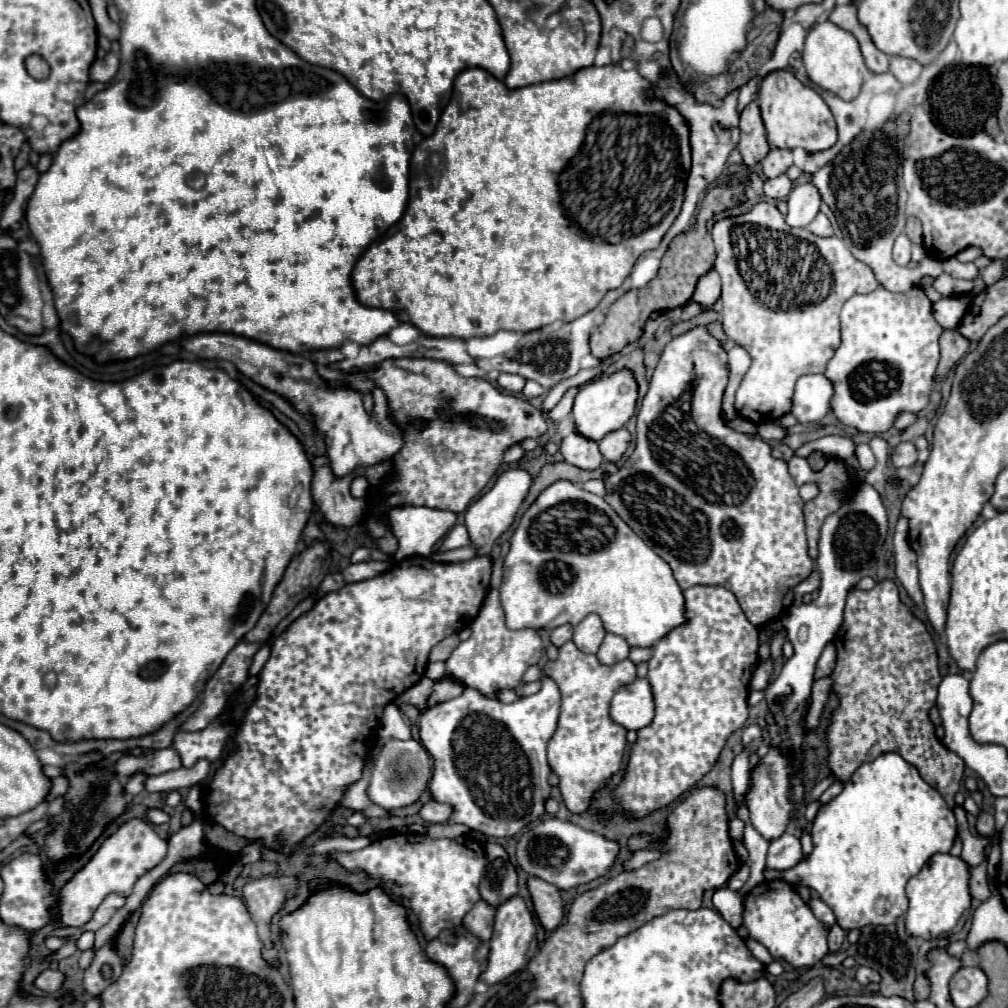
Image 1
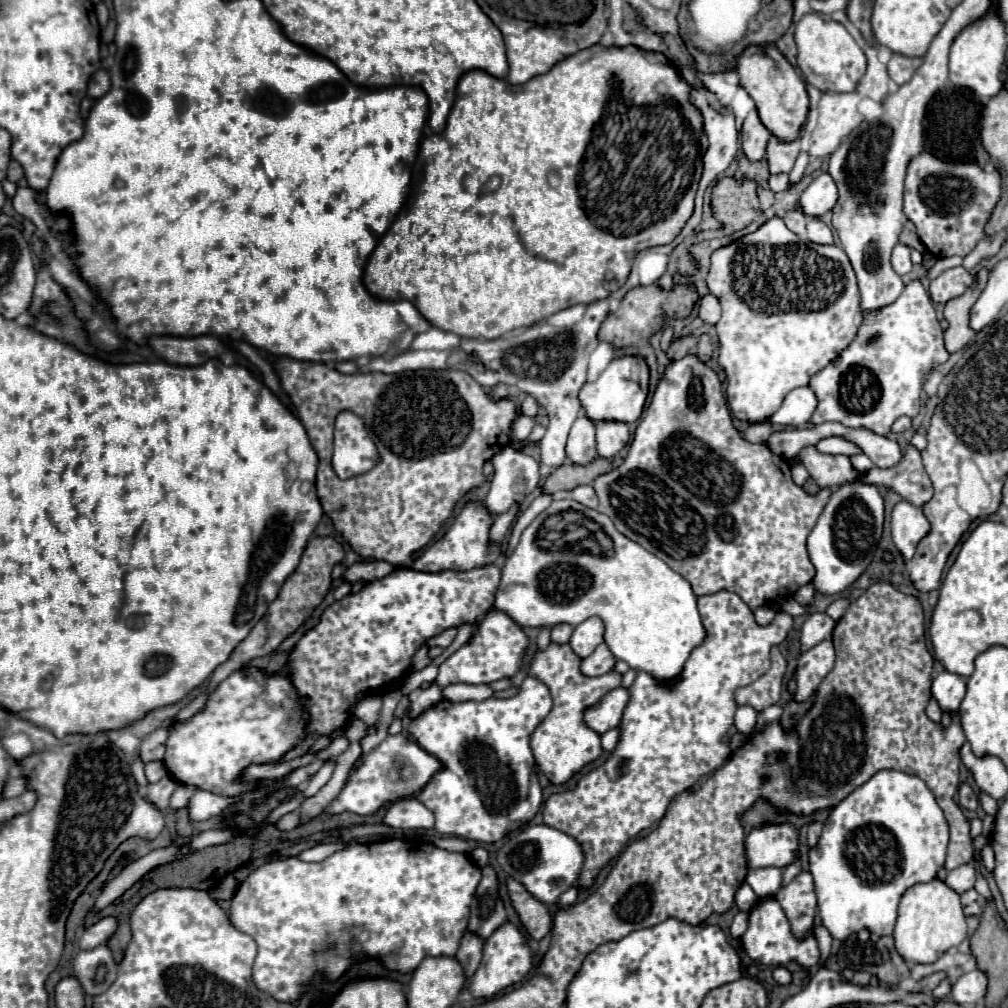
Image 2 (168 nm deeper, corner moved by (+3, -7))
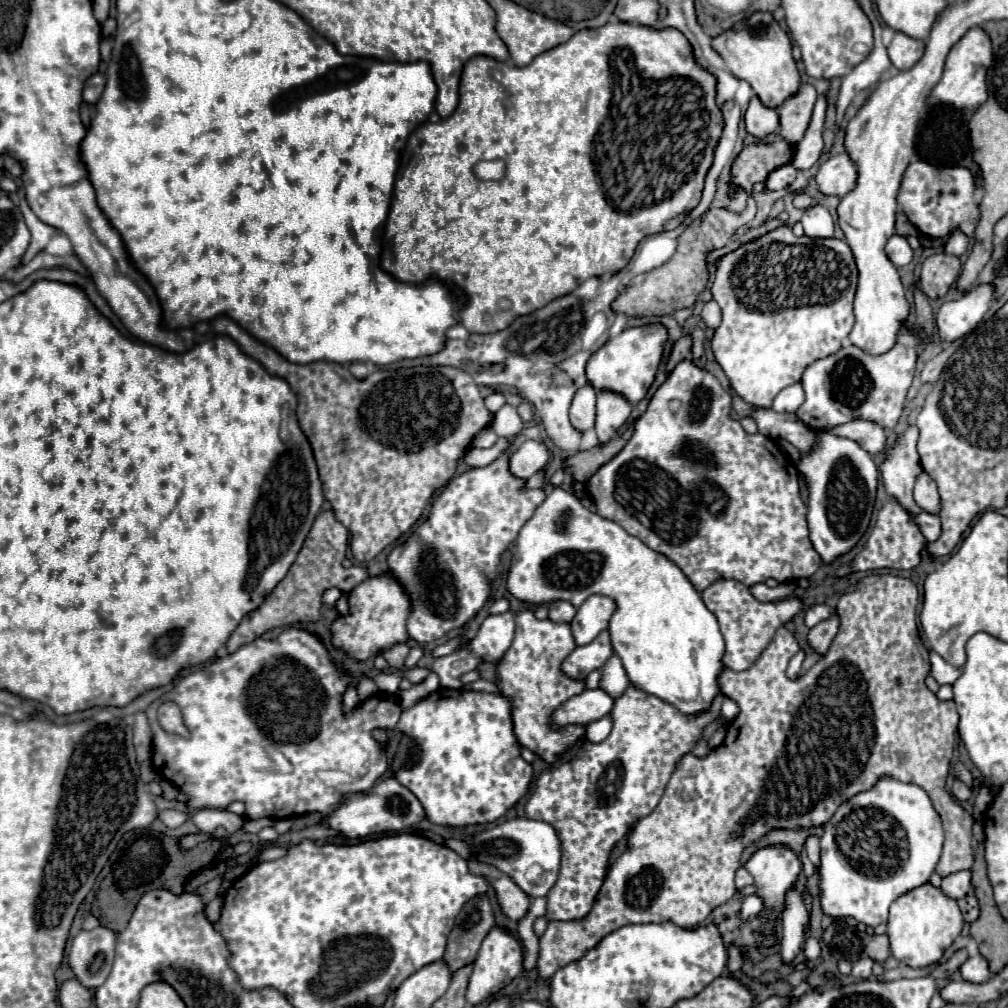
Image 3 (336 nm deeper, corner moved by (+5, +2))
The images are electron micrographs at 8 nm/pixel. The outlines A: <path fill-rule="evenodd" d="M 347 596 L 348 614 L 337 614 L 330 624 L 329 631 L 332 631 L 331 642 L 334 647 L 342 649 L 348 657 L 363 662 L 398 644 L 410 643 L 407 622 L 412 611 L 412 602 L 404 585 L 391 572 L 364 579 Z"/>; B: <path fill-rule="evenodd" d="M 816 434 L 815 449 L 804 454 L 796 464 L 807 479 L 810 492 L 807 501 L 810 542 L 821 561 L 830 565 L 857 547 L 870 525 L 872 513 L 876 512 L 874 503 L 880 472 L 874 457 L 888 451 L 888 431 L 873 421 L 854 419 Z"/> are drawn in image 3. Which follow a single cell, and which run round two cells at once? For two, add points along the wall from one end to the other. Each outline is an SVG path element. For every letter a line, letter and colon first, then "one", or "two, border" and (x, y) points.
A: one
B: two, border (829, 432), (855, 440), (873, 457)

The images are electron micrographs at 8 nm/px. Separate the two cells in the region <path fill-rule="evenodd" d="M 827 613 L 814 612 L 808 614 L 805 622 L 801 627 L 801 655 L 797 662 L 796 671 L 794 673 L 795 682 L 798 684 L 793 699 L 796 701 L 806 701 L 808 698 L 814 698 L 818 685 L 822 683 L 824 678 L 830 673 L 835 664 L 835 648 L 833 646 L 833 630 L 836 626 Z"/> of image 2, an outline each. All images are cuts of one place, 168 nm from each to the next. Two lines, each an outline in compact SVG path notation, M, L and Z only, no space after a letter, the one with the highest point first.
M814 612L808 614L801 627L801 653L808 651L809 648L816 646L822 640L833 639L833 630L836 624L835 620L827 613Z
M833 639L822 640L808 651L801 653L794 673L795 682L798 684L793 699L806 701L814 698L818 685L830 673L835 664L835 648Z

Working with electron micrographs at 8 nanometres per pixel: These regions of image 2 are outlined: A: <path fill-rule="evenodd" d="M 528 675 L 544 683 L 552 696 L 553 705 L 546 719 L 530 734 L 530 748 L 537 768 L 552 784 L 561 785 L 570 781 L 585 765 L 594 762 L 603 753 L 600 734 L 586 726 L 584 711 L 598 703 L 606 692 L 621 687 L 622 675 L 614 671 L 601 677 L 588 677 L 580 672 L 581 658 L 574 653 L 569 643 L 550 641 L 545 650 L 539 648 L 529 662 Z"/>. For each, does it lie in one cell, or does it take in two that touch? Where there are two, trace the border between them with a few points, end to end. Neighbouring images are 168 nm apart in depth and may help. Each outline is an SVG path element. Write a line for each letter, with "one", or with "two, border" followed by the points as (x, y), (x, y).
A: one

